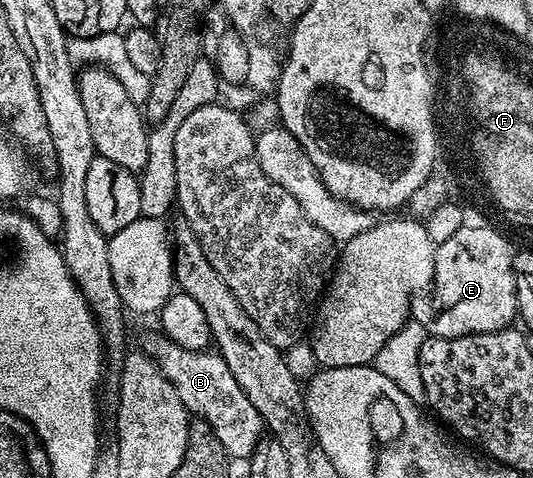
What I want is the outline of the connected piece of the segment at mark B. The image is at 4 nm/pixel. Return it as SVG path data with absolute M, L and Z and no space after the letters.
M163 332L148 333L144 337L143 352L155 359L166 379L174 383L174 391L178 391L178 399L188 409L193 418L210 423L214 435L218 435L218 443L222 443L229 458L247 459L256 450L256 444L262 440L265 432L262 415L258 415L258 407L246 399L246 391L238 387L238 379L230 372L230 367L216 351L195 353L186 347L178 347Z

